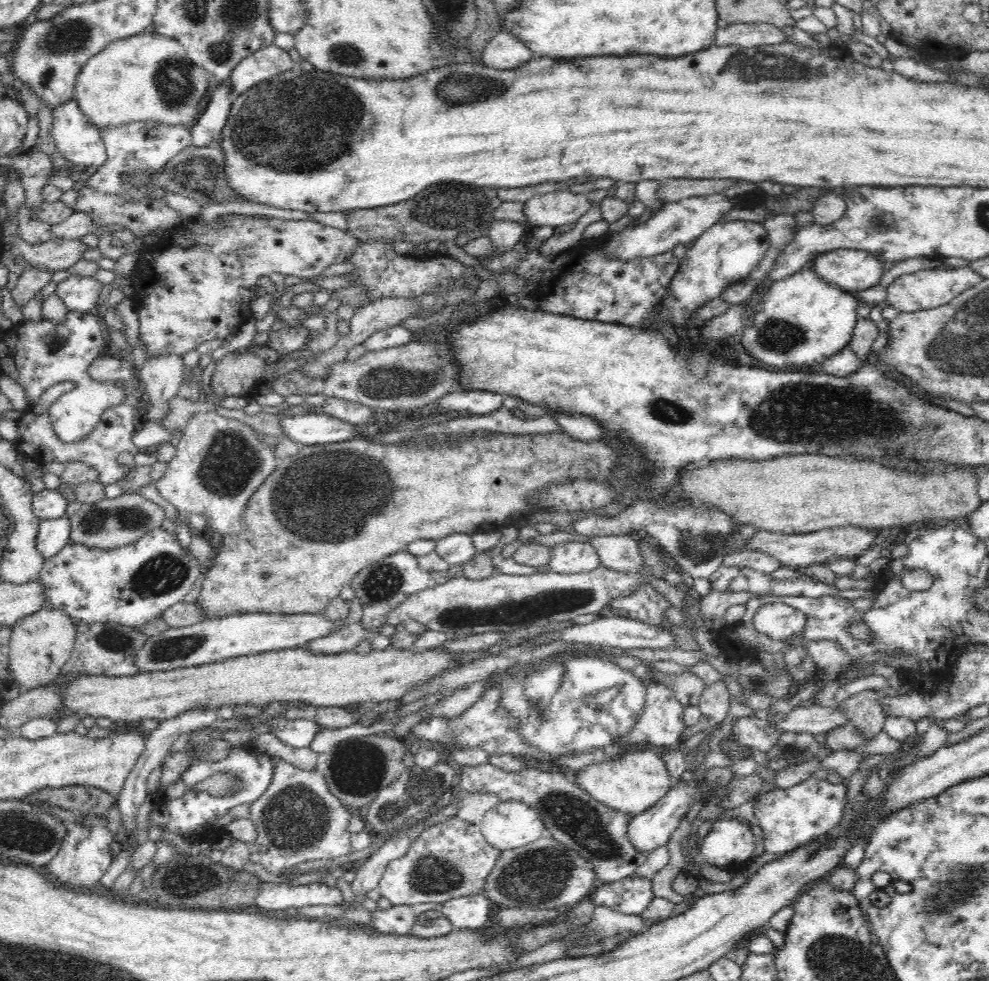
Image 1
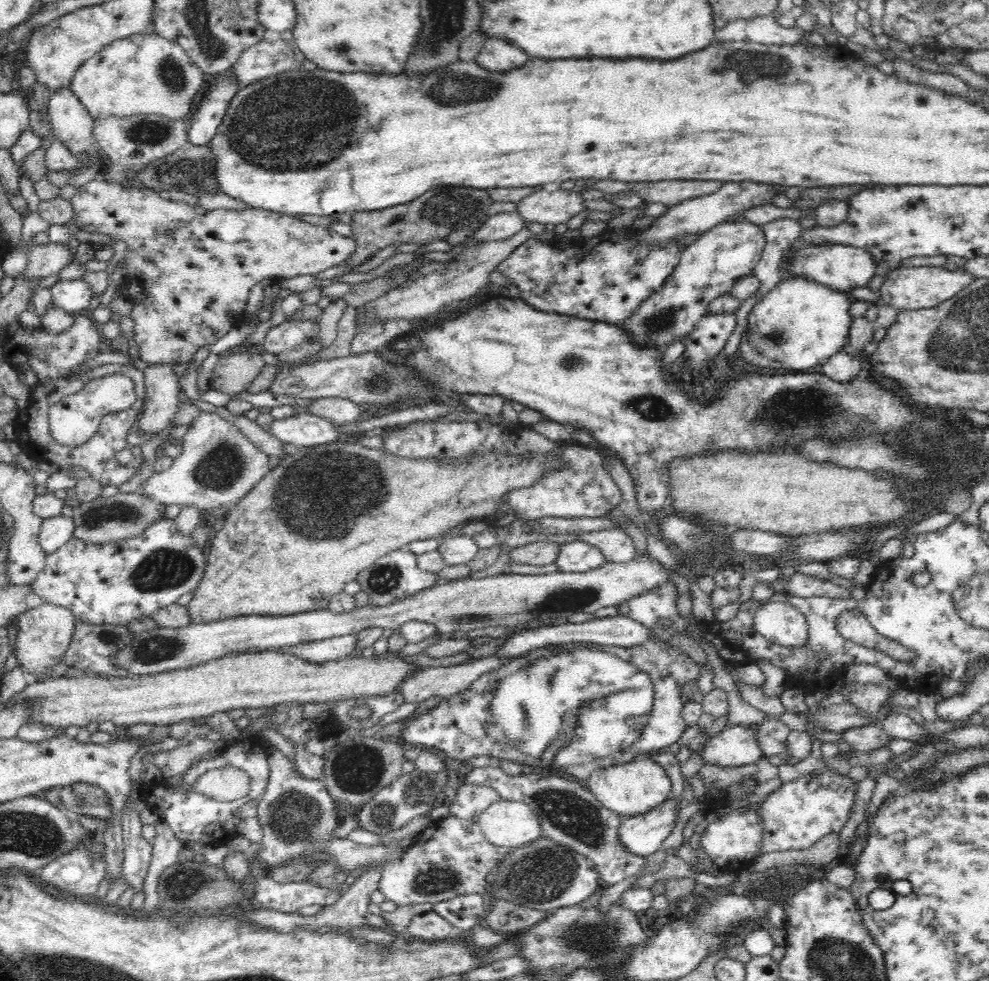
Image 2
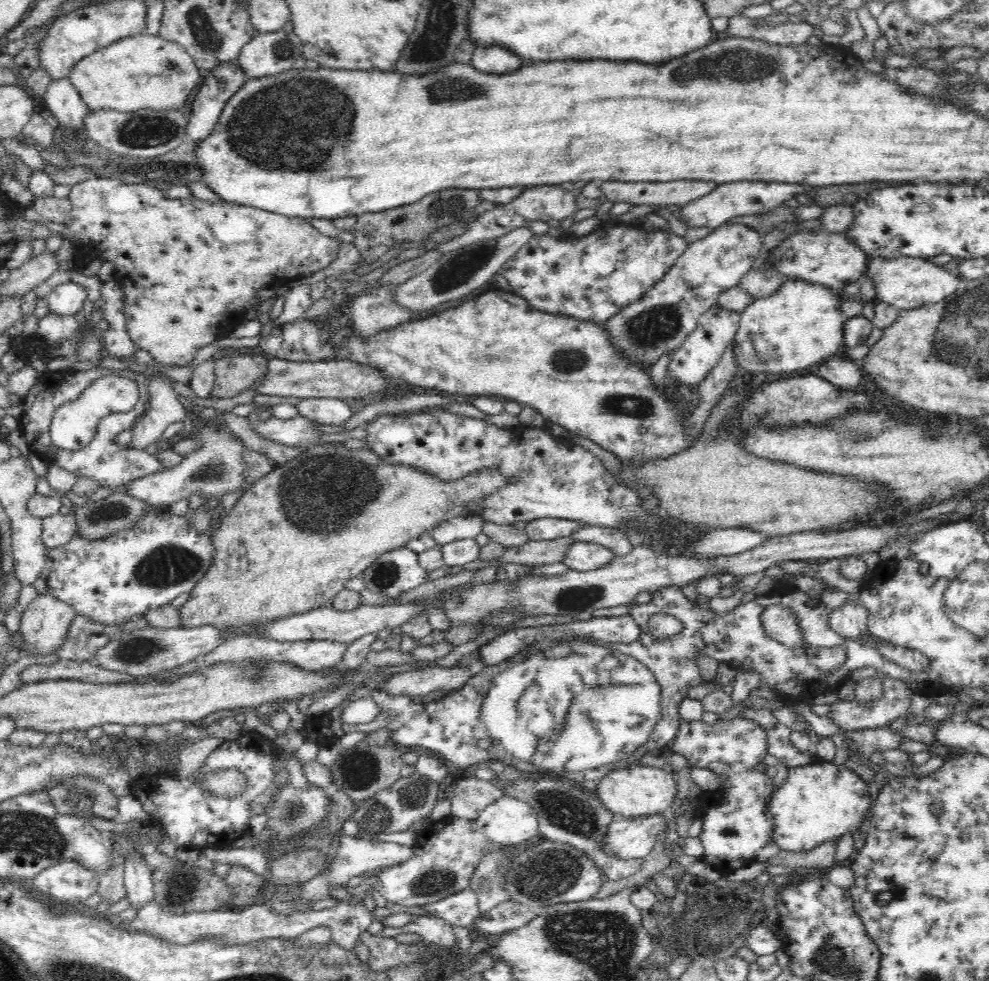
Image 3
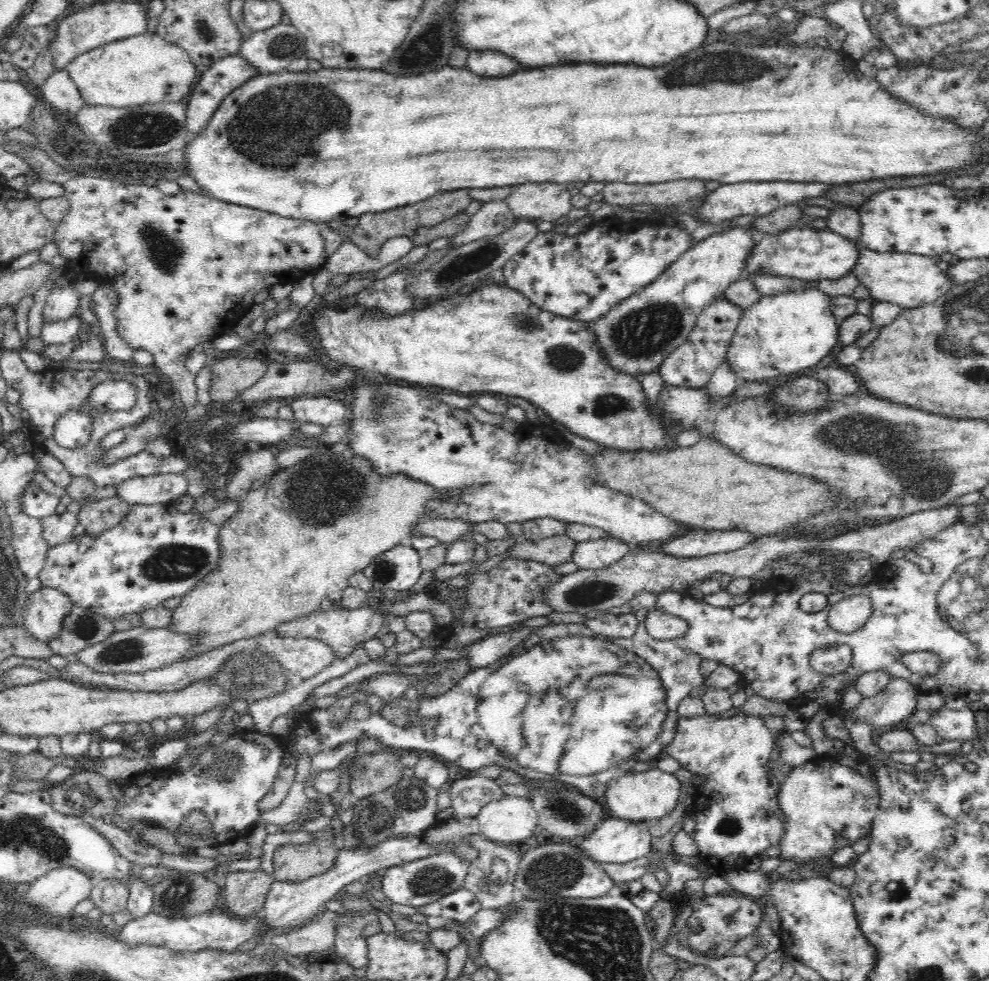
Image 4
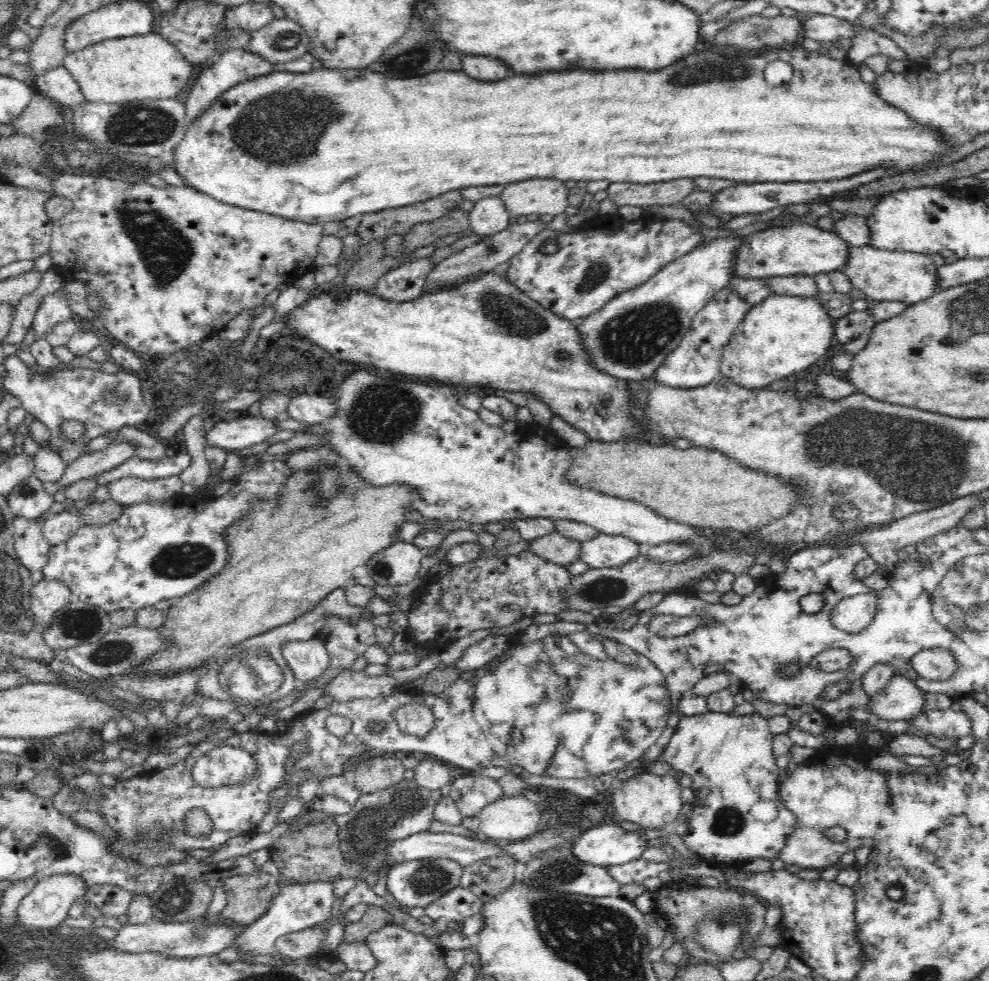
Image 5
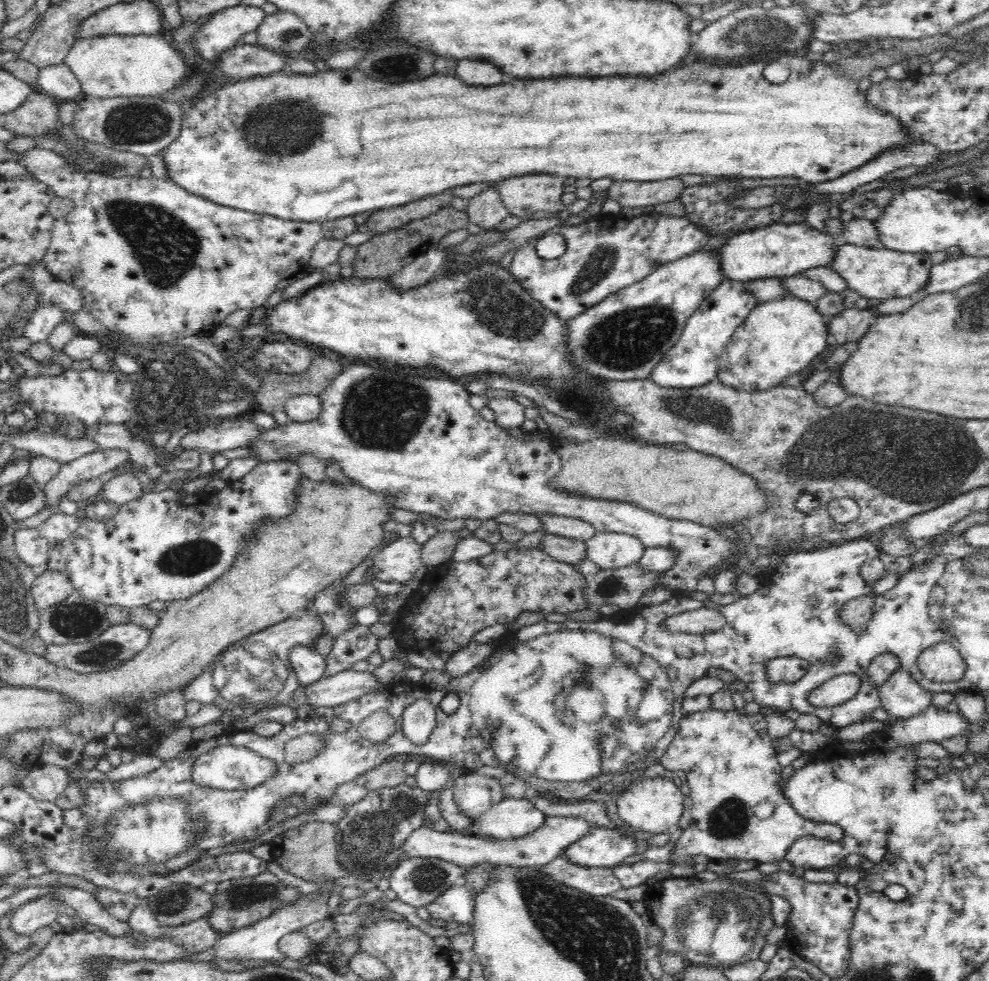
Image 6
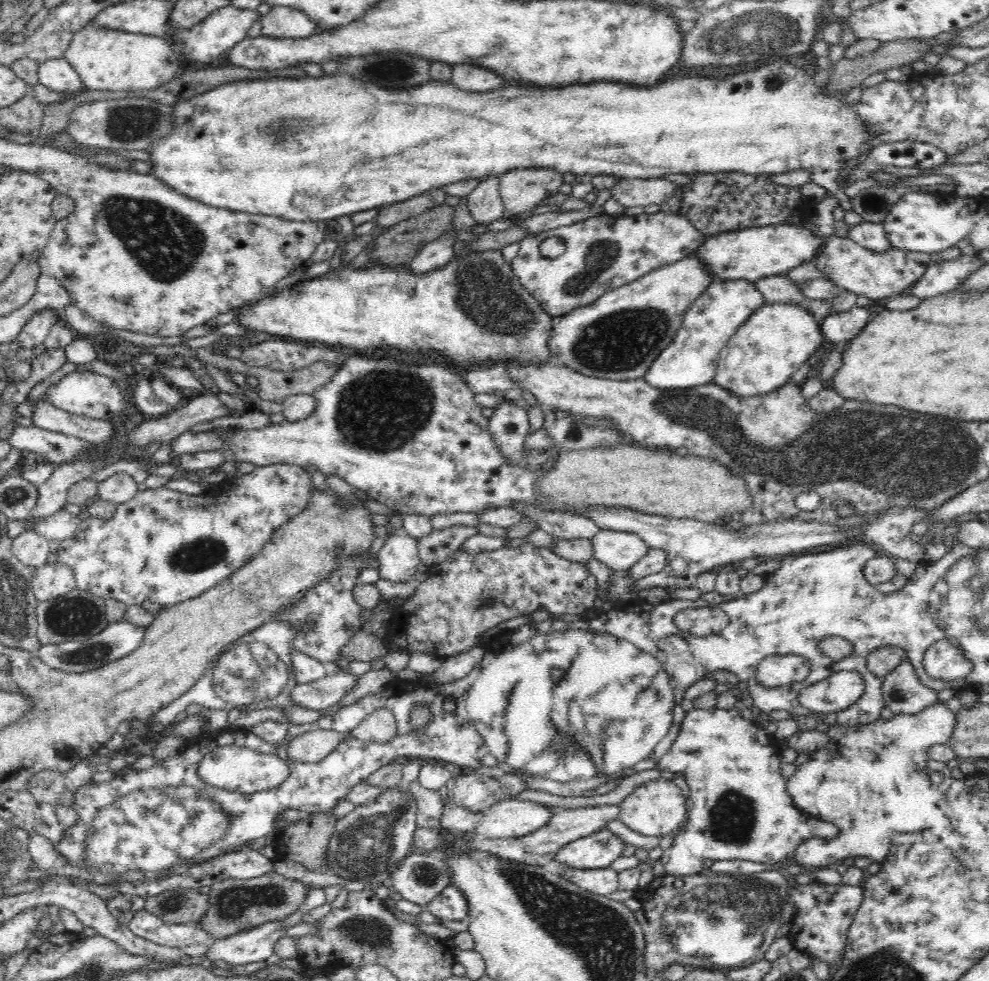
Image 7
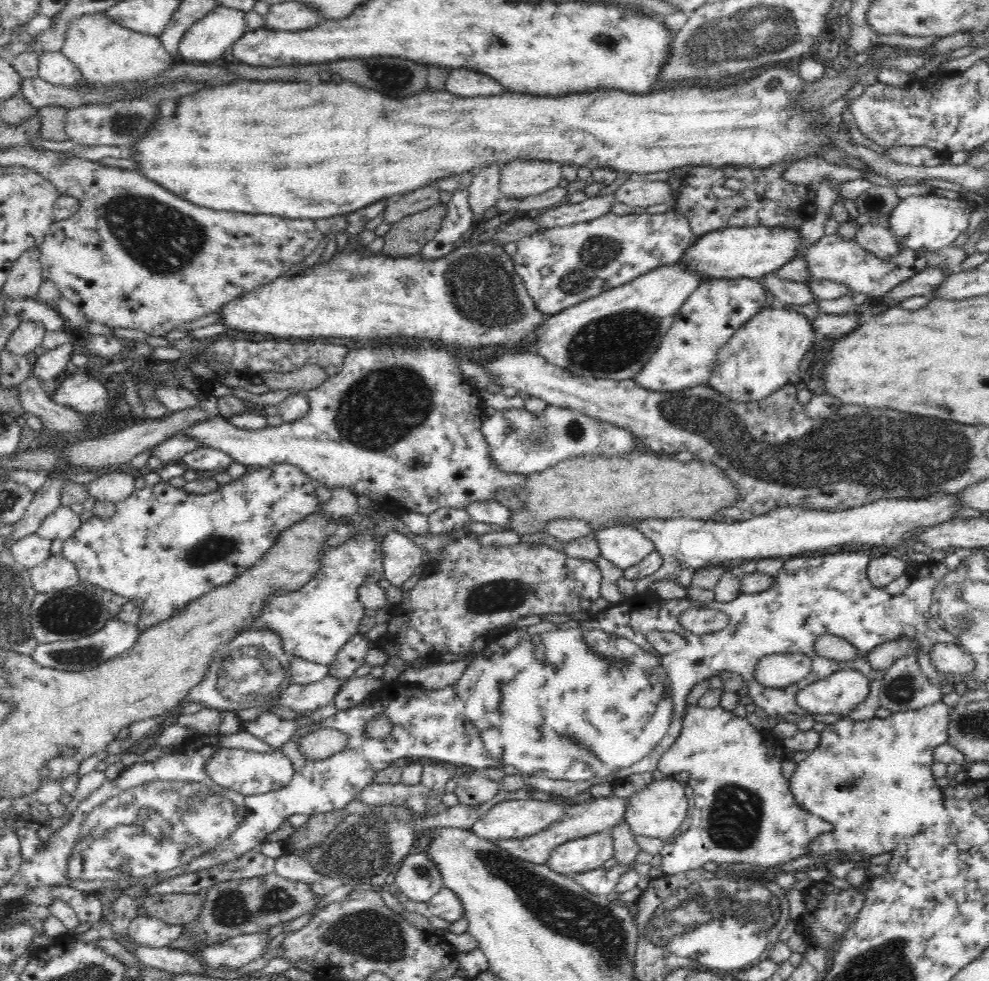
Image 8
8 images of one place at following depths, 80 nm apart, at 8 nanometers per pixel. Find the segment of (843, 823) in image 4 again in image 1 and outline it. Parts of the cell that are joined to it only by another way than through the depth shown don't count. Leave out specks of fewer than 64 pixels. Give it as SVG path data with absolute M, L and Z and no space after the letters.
M826 775L808 778L792 787L774 789L759 794L753 812L764 833L764 852L784 854L811 843L838 827L846 804L846 785Z

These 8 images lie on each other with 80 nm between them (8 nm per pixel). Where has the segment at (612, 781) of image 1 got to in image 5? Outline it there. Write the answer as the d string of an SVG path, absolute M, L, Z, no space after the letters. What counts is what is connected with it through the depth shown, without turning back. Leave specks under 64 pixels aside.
M642 771L628 780L609 786L612 789L611 805L616 817L622 821L640 824L642 830L662 829L666 824L676 823L676 818L682 808L682 787L676 778L666 773L660 776Z

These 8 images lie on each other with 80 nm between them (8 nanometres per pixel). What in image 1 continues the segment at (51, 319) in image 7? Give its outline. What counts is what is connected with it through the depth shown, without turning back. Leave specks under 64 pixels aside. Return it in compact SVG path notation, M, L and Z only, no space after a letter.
M70 275L58 284L56 293L71 313L81 315L85 312L95 313L102 287L102 283L93 276Z

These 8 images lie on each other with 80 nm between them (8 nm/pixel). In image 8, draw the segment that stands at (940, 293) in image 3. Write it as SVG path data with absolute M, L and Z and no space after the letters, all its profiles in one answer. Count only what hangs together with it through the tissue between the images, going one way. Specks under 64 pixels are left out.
M824 234L821 239L807 247L807 252L802 256L809 267L811 274L809 280L839 282L845 284L854 293L862 292L868 297L876 298L888 294L892 288L896 288L896 285L916 276L918 272L922 272L928 266L926 256L922 251L907 248L894 256L882 259L864 250L855 239L843 239L837 234Z

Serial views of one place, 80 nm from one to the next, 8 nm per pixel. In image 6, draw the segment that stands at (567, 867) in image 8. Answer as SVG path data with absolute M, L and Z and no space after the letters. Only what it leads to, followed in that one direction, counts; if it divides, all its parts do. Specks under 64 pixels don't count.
M590 827L590 830L563 851L568 861L583 867L613 867L636 854L634 835L624 835L612 827Z

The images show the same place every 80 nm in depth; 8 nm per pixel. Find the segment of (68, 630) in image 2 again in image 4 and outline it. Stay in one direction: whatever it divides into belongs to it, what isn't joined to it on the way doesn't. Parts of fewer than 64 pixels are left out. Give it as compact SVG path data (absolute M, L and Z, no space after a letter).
M43 586L27 598L23 614L23 627L34 638L52 642L62 630L62 622L75 604L67 594Z

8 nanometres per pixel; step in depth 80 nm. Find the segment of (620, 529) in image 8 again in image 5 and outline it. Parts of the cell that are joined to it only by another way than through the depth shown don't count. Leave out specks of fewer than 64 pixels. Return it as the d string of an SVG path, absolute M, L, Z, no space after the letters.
M604 533L585 540L581 546L580 561L588 564L590 569L621 566L634 560L644 550L639 543L625 536Z

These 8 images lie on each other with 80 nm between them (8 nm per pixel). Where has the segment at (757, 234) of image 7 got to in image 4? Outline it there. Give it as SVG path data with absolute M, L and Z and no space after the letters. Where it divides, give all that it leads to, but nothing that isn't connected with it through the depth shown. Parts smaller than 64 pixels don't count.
M798 224L778 234L766 234L760 242L753 244L748 260L740 274L742 279L752 273L800 280L838 280L852 274L858 264L858 248L856 242L828 228L821 230Z

